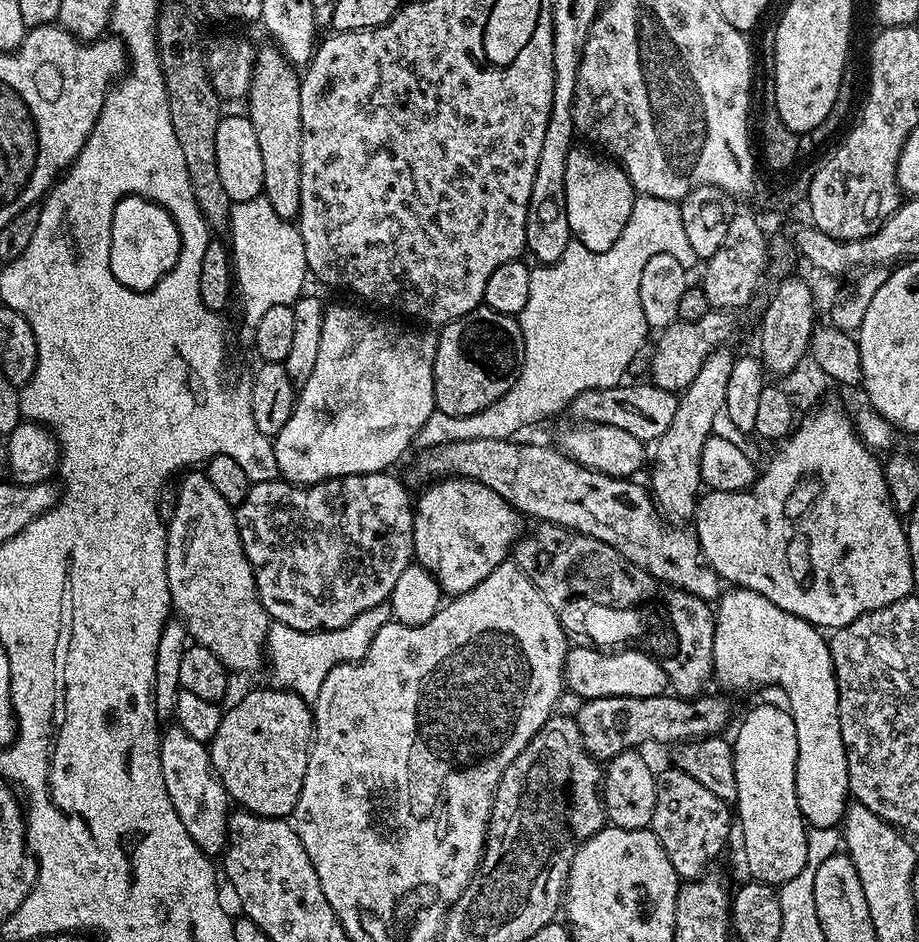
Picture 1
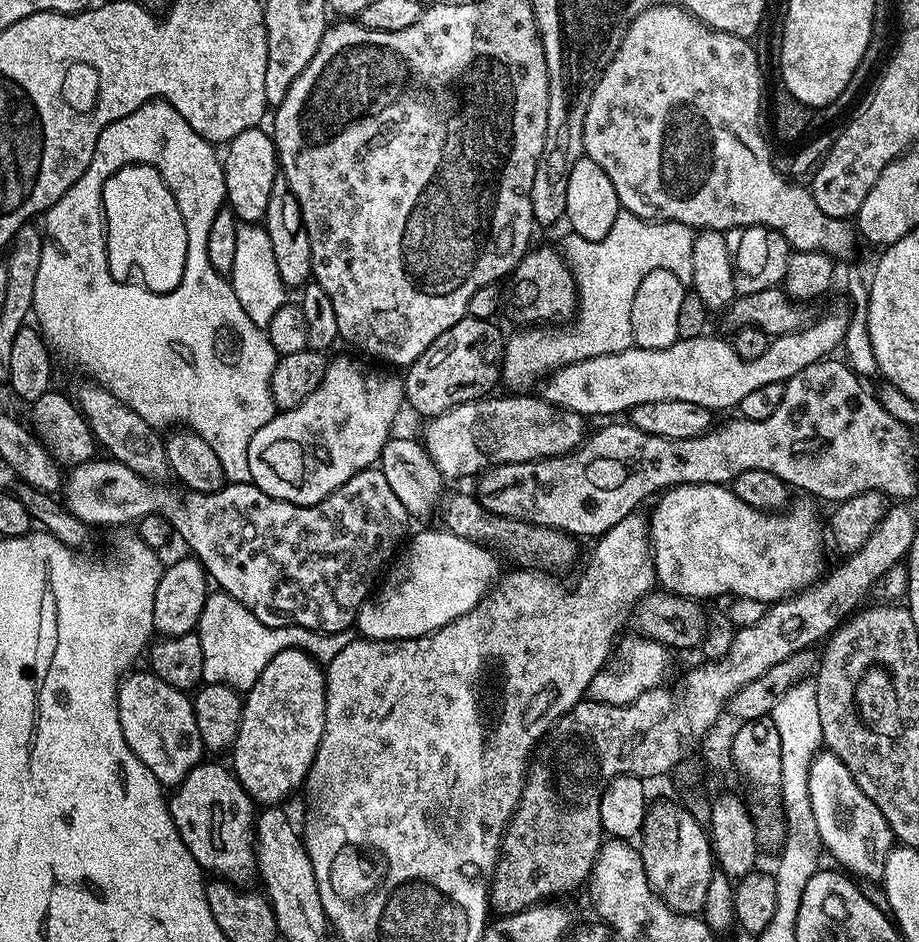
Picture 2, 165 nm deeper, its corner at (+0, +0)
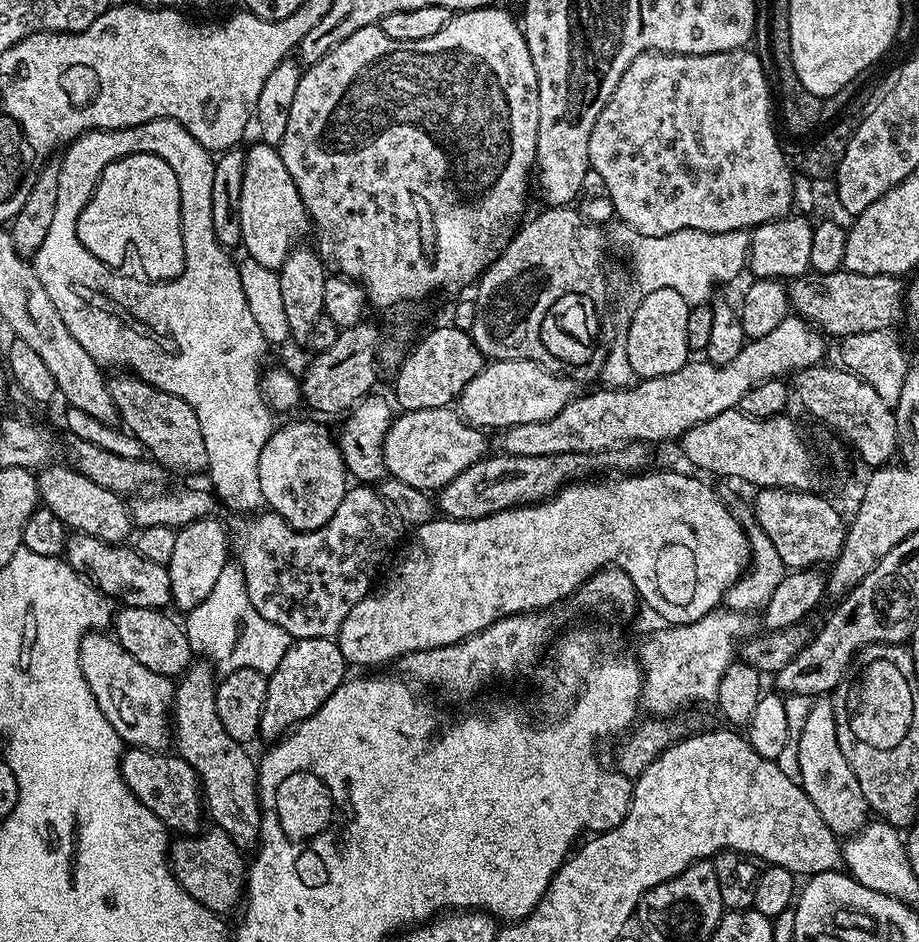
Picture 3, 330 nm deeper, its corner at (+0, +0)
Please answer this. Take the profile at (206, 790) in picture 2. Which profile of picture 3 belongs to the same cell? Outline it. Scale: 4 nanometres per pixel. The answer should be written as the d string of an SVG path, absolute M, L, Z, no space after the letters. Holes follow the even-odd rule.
M129 747L120 760L120 773L138 802L142 802L146 810L154 810L165 828L176 834L195 834L201 831L205 823L203 820L206 820L200 779L190 762L183 760L179 754L168 755L164 752L152 753L149 748Z

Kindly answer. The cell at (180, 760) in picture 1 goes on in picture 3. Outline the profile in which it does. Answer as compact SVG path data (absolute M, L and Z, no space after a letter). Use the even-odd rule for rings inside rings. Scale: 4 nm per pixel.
M104 630L87 632L80 643L82 674L90 686L90 694L102 706L106 722L118 730L125 745L149 748L164 752L174 736L172 709L174 707L174 684L169 677L146 670L134 654L130 654L116 641L115 635Z

